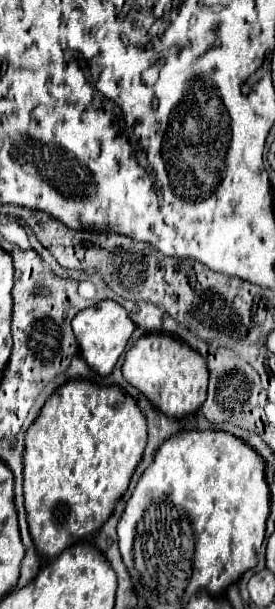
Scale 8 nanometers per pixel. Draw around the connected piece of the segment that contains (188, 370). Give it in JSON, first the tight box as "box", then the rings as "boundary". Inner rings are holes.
{"box":[123,335,207,419],"boundary":[[[143,335],[127,353],[123,363],[125,379],[137,387],[167,417],[181,419],[201,409],[207,397],[207,361],[181,339],[171,335]]]}

